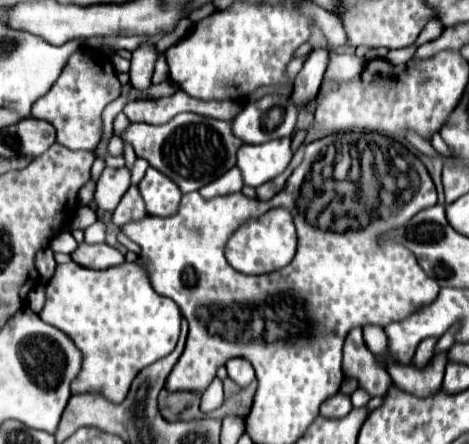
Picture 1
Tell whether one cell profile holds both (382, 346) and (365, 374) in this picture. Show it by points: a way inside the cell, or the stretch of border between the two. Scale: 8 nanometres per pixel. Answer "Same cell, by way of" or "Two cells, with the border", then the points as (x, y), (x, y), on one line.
Two cells, with the border (363, 327), (363, 337), (366, 342), (366, 346), (368, 346), (370, 352), (372, 352), (372, 354), (375, 354), (375, 356)

